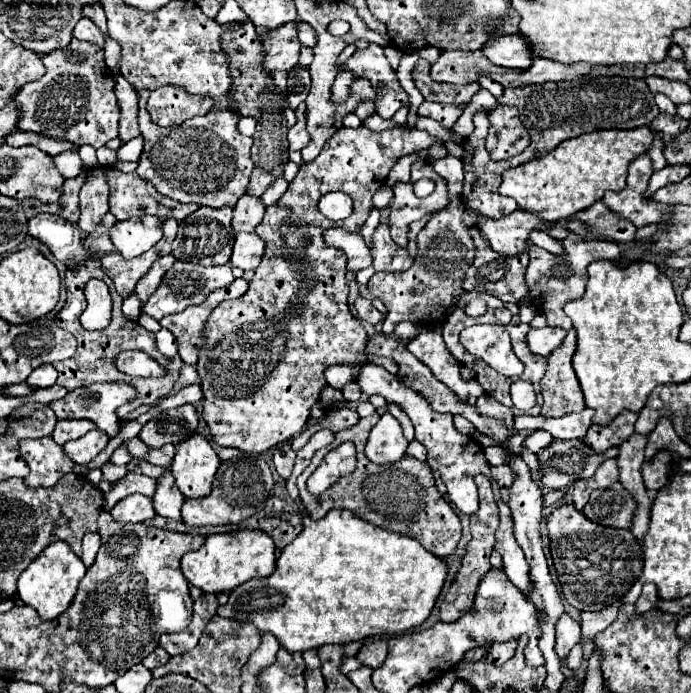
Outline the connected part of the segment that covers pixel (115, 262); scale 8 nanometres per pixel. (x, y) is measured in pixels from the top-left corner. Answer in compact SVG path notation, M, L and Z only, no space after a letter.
M165 220L165 224L163 224L163 238L151 250L147 250L145 254L141 254L137 258L123 258L115 250L111 250L111 252L101 256L103 272L109 274L109 278L113 278L115 288L117 288L117 292L123 298L131 296L131 292L133 292L135 284L139 282L139 278L149 272L151 264L157 258L161 258L165 254L171 254L171 242L175 240L177 226L179 226L177 220Z

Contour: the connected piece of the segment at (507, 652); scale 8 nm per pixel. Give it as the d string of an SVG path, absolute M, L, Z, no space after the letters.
M509 640L509 642L495 642L489 650L489 658L493 660L493 664L505 664L513 654L515 654L515 648L517 648L517 640Z

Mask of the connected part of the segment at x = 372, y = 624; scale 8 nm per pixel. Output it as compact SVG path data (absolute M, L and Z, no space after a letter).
M331 510L323 520L315 522L302 513L303 530L281 550L277 570L267 578L255 578L229 594L229 602L219 606L217 614L239 622L253 622L259 632L271 632L289 652L305 652L323 644L347 644L373 636L397 636L421 626L433 606L447 576L447 564L427 552L417 540L385 532L371 526L351 510Z

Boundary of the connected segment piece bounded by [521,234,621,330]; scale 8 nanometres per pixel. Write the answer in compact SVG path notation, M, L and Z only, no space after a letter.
M569 234L567 240L561 242L567 250L565 256L555 256L549 252L543 252L539 246L529 246L527 254L531 258L529 268L527 268L527 284L529 284L529 294L521 304L533 304L541 314L547 316L549 326L559 326L569 330L573 326L571 318L565 316L563 306L571 300L577 300L585 292L585 282L587 282L587 266L595 260L619 260L621 252L615 242L607 240L581 240L577 234Z

